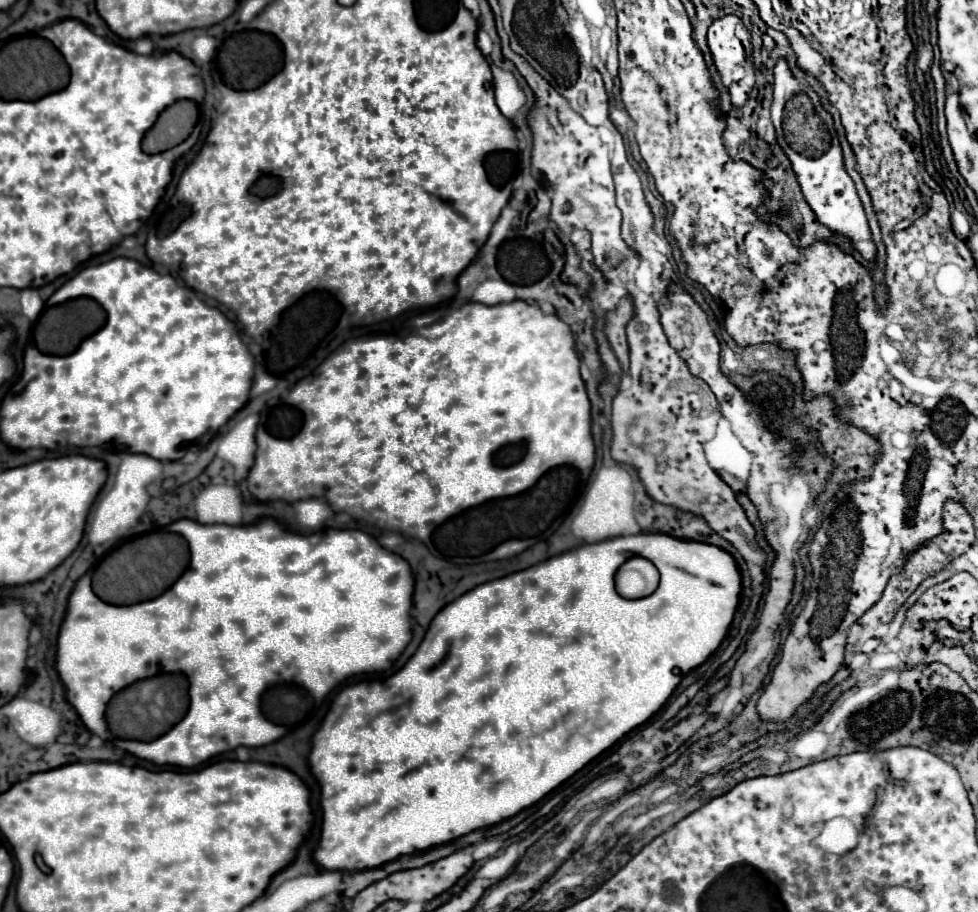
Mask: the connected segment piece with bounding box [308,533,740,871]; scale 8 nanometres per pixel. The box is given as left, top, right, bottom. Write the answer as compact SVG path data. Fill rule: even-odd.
M640 533L630 537L616 537L592 545L582 545L568 553L556 555L530 569L512 573L502 579L494 579L474 587L456 601L448 603L434 619L432 631L428 627L418 651L410 661L392 677L382 683L362 681L342 689L328 713L324 715L318 731L312 737L310 771L320 783L320 805L322 805L322 827L320 841L312 853L312 863L318 869L340 869L340 871L364 871L380 867L400 855L412 855L430 847L446 845L472 831L496 825L528 809L547 796L552 789L570 779L576 771L596 759L600 753L610 749L618 739L650 721L673 695L680 679L702 665L722 643L732 623L740 593L740 573L736 561L722 549L696 541L680 541L662 533ZM630 557L652 559L660 571L660 585L656 593L644 599L622 599L614 589L614 573Z

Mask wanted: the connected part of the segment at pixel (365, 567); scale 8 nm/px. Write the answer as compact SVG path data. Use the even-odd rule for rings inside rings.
M178 519L178 521L169 526L169 530L182 535L186 539L191 554L190 562L192 562L192 567L184 571L184 575L172 585L172 589L168 589L166 593L162 593L154 601L144 601L144 603L136 603L136 605L128 605L128 607L116 607L116 605L108 605L108 603L100 601L92 593L90 575L84 575L84 577L78 579L76 587L72 589L72 593L68 597L66 615L64 615L64 621L60 625L58 641L56 641L56 671L60 675L60 681L64 683L64 691L66 691L68 703L74 707L74 711L78 713L78 717L82 719L86 729L92 735L102 737L102 739L112 739L112 735L118 737L118 739L132 739L116 741L116 745L120 749L124 749L124 751L144 759L144 761L150 761L154 765L176 765L176 767L192 769L192 767L202 765L210 757L226 753L226 751L234 751L240 745L244 745L244 747L268 745L268 743L280 739L286 733L286 727L284 725L276 725L276 723L272 723L270 719L264 717L264 713L260 709L260 697L262 697L262 693L266 689L270 689L276 683L296 683L298 687L308 689L308 693L312 693L312 697L316 697L316 701L320 701L332 689L336 689L342 681L346 681L346 679L350 679L354 675L388 671L394 665L394 661L400 657L404 647L412 639L408 611L410 611L410 605L412 605L414 579L412 579L410 567L408 567L408 563L402 557L398 557L394 553L388 553L386 549L382 549L376 543L376 539L372 539L370 535L366 535L362 531L328 529L328 531L318 531L318 533L312 533L312 535L304 537L300 533L284 531L272 519L264 519L258 525L250 525L250 527L200 525L198 521L192 521L192 519ZM146 665L156 665L164 673L156 675L156 677L150 677L150 679L144 679L144 681L138 683L142 673L146 675ZM168 673L184 673L188 677L188 681L190 681L190 689L188 689L188 693L190 693L190 709L188 709L188 697L184 697L184 693L180 693L180 689L176 689L176 677L168 677Z

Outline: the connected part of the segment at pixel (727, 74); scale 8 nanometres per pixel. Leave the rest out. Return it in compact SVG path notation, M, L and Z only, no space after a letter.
M725 15L716 19L710 25L710 29L708 29L708 49L712 53L714 67L718 69L723 84L730 92L732 105L736 109L740 109L748 101L748 95L754 87L754 61L752 61L750 33L746 31L746 27L742 25L742 21L738 17L736 17L736 21L732 21L732 19L729 19L729 15Z

